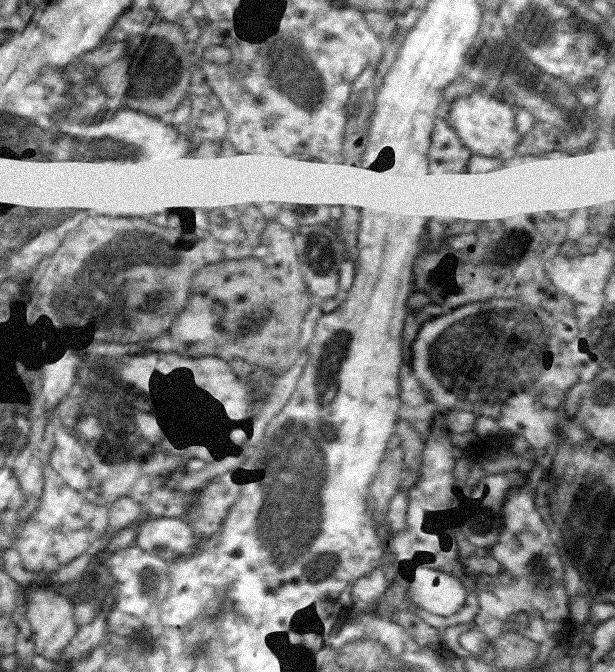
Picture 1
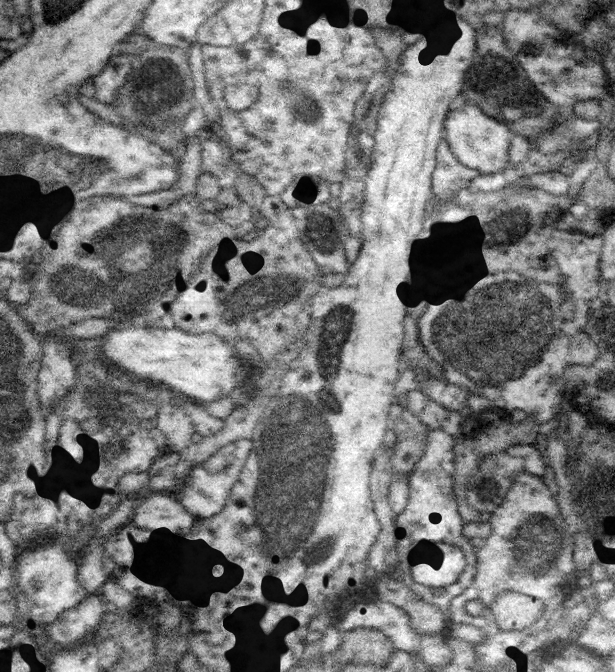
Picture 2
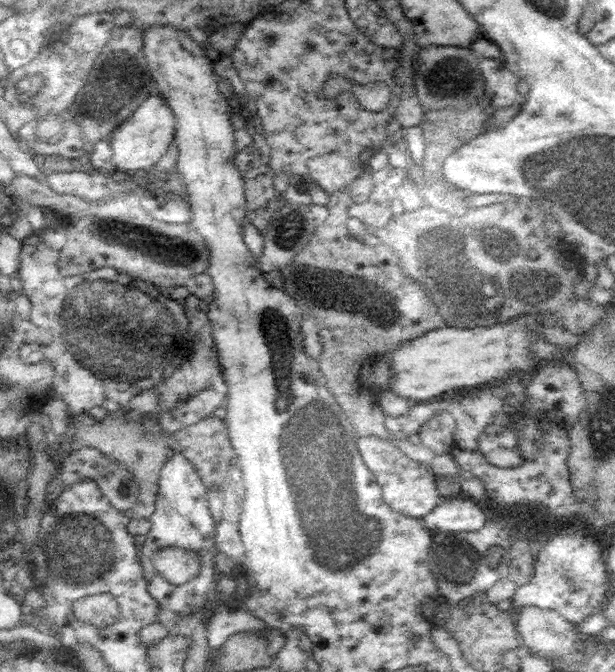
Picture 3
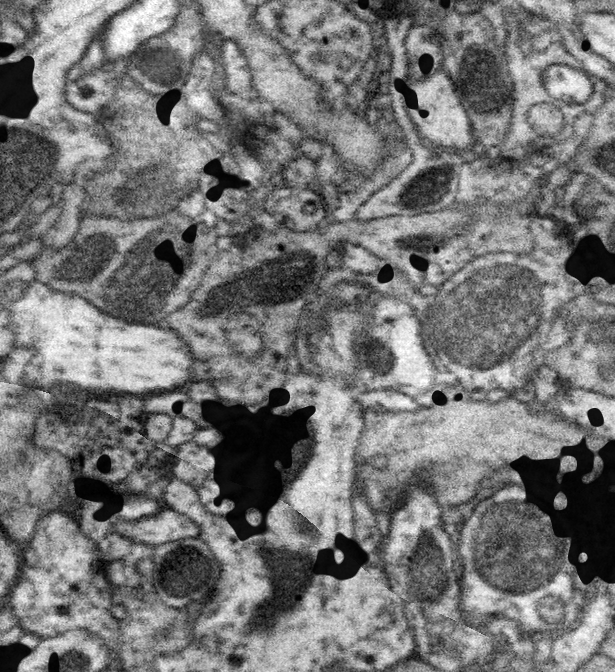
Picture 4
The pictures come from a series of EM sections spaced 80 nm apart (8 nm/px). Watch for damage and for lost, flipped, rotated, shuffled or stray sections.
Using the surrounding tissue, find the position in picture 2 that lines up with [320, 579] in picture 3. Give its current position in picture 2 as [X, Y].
[294, 579]

